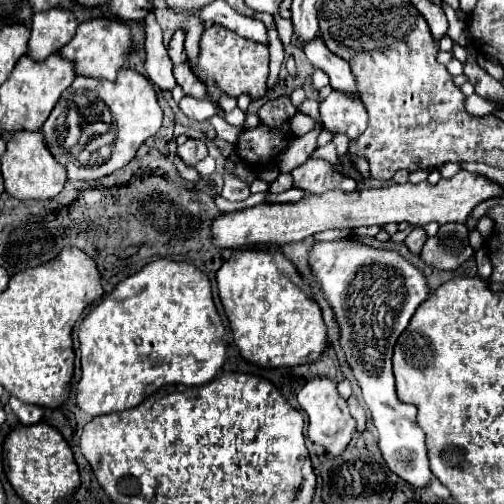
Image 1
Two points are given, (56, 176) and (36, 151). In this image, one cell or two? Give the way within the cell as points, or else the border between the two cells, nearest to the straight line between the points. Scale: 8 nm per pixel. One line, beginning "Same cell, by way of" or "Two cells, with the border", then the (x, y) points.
Same cell, by way of (46, 161)

